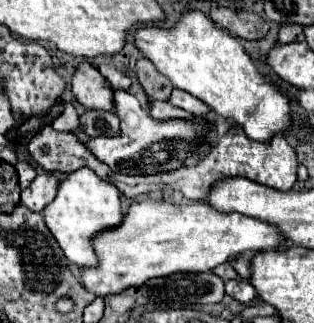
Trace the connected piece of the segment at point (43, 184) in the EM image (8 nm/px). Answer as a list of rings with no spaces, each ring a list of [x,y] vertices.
[[[40,173],[26,189],[22,189],[22,205],[30,211],[42,211],[56,195],[58,179],[52,173]]]

